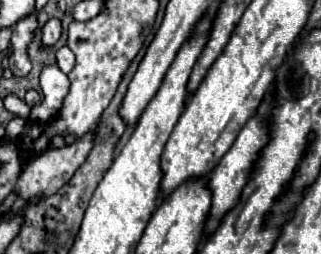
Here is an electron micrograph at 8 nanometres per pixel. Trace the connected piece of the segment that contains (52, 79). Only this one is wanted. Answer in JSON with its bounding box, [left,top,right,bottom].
[28,65,70,123]

